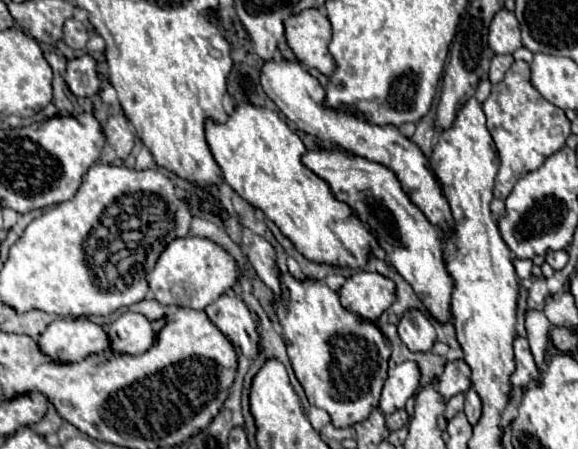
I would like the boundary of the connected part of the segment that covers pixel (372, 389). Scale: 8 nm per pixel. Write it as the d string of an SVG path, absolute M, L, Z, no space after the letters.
M280 273L280 285L282 301L286 303L286 319L280 321L282 337L288 347L294 375L304 387L310 405L328 411L334 427L348 427L366 419L370 411L378 407L380 391L388 375L388 359L392 353L392 345L372 321L366 321L360 315L342 307L338 291L330 289L322 279L298 279L292 273Z

